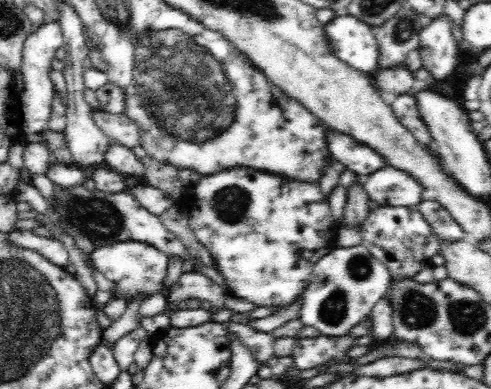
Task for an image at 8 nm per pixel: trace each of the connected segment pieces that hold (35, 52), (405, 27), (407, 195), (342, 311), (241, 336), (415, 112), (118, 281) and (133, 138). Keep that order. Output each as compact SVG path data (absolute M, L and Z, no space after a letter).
M56 21L42 24L23 42L22 66L19 72L24 79L24 89L18 99L23 116L22 130L26 135L42 133L48 129L52 101L56 92L48 74L52 69L52 61L56 58L56 50L64 43L62 27Z
M403 6L390 18L384 21L381 25L371 27L371 32L375 36L378 43L378 66L381 70L392 68L392 66L400 66L404 64L408 52L417 50L419 45L419 34L421 33L422 25L418 22L420 16L410 6Z
M386 166L363 176L363 189L379 206L412 207L422 201L423 186L411 174Z
M362 243L352 247L331 246L331 251L313 264L312 277L308 281L307 290L303 294L302 308L299 320L305 326L311 326L320 331L321 335L330 337L346 336L354 326L361 324L372 308L386 297L390 284L395 279L388 268L379 262Z
M226 320L229 330L244 344L252 356L258 362L266 362L269 358L275 356L274 344L275 337L266 332L257 332L253 330L248 324L236 324L232 320Z
M407 93L398 95L391 107L400 124L403 124L419 143L425 146L431 144L433 136L430 134L426 123L421 119L415 95L408 95Z
M126 241L110 246L102 246L90 252L90 259L94 267L108 279L116 284L120 297L130 304L133 297L142 295L144 300L153 294L162 293L166 299L170 294L170 287L164 285L168 274L169 257L151 244L138 241Z
M92 108L92 118L94 124L98 125L112 142L128 148L140 146L140 127L126 114L114 114L102 108L100 111L94 111Z

